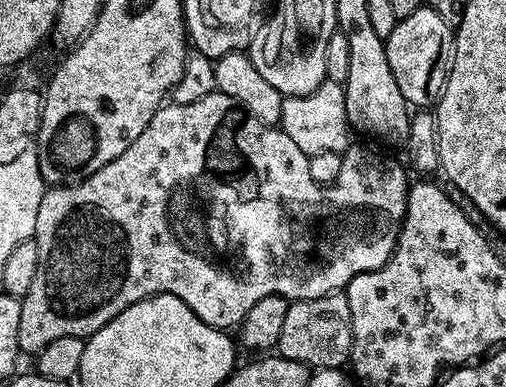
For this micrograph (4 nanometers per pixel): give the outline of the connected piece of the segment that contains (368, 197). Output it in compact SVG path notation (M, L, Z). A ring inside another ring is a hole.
M217 92L210 96L202 96L202 100L194 100L194 104L165 104L161 106L156 111L156 115L150 120L150 124L146 124L146 132L142 132L142 136L138 136L138 140L134 140L134 144L130 144L130 148L126 148L126 152L122 152L122 156L110 160L110 164L98 168L98 172L94 172L89 178L83 178L80 182L73 182L67 186L52 186L45 189L42 196L42 204L38 204L38 224L34 235L34 240L38 244L38 273L34 275L34 284L30 284L30 292L26 292L26 296L22 299L22 321L18 323L18 344L21 351L25 355L35 356L39 354L42 348L46 348L46 344L50 344L62 336L87 339L89 334L103 328L107 322L114 320L114 316L118 316L128 306L141 302L143 298L153 298L156 294L178 296L178 300L185 302L206 324L221 328L236 328L239 327L240 322L246 316L246 312L250 312L250 308L254 304L258 304L258 300L262 300L262 296L277 294L283 298L295 300L297 298L317 298L318 296L335 294L348 287L350 280L354 280L354 276L358 276L362 272L370 272L371 270L382 268L382 264L386 264L386 260L390 260L390 256L395 252L396 241L400 238L400 226L404 223L404 213L408 203L409 171L407 169L404 171L394 159L387 158L384 154L375 154L374 151L367 150L364 146L356 146L356 144L349 145L342 155L342 168L336 182L333 185L320 185L310 174L309 155L304 154L302 148L298 148L298 144L294 144L294 140L290 140L290 136L286 136L284 130L262 124L256 118L250 118L248 113L230 96Z

